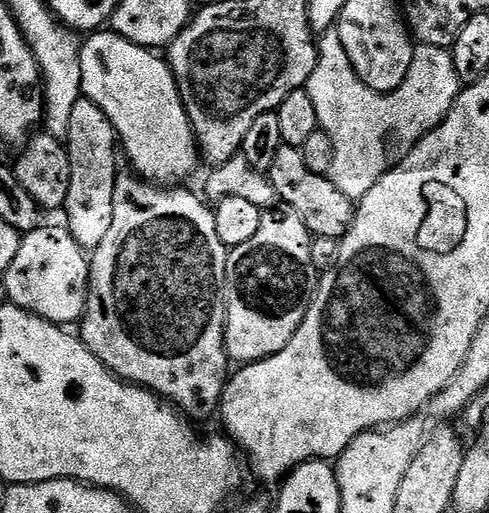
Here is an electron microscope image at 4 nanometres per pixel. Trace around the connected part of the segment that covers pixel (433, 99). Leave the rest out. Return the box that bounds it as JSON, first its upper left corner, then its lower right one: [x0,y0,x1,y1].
[304,26,462,202]

